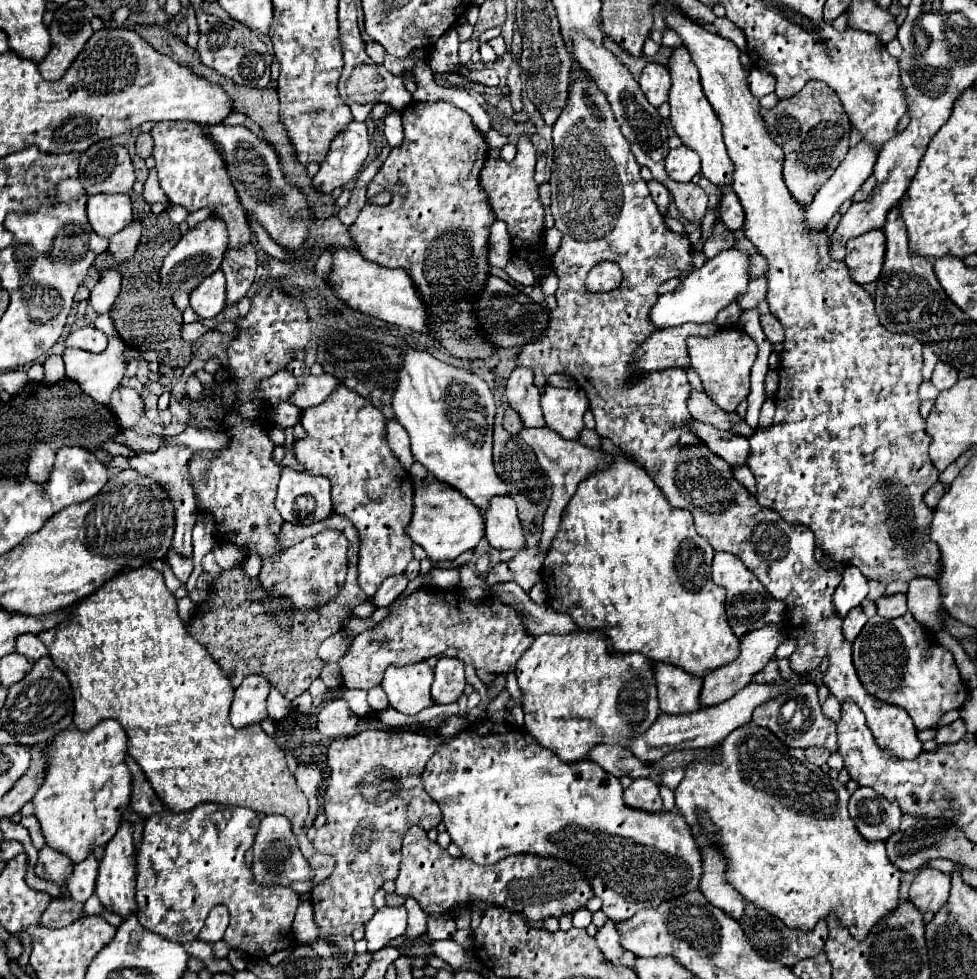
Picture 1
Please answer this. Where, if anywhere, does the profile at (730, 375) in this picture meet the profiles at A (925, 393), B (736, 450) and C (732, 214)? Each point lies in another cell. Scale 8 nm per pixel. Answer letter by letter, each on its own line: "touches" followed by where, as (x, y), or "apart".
A: apart
B: apart
C: apart

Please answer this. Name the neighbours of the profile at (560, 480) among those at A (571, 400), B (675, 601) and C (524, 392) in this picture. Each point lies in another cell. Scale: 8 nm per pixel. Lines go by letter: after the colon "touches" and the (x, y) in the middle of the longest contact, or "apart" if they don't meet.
A: touches (559, 434)
B: touches (572, 495)
C: touches (534, 426)

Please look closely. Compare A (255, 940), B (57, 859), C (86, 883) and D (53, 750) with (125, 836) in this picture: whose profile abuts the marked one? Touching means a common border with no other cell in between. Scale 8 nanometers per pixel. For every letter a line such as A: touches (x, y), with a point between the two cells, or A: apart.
A: touches (135, 884)
B: apart
C: touches (96, 877)
D: touches (115, 832)

